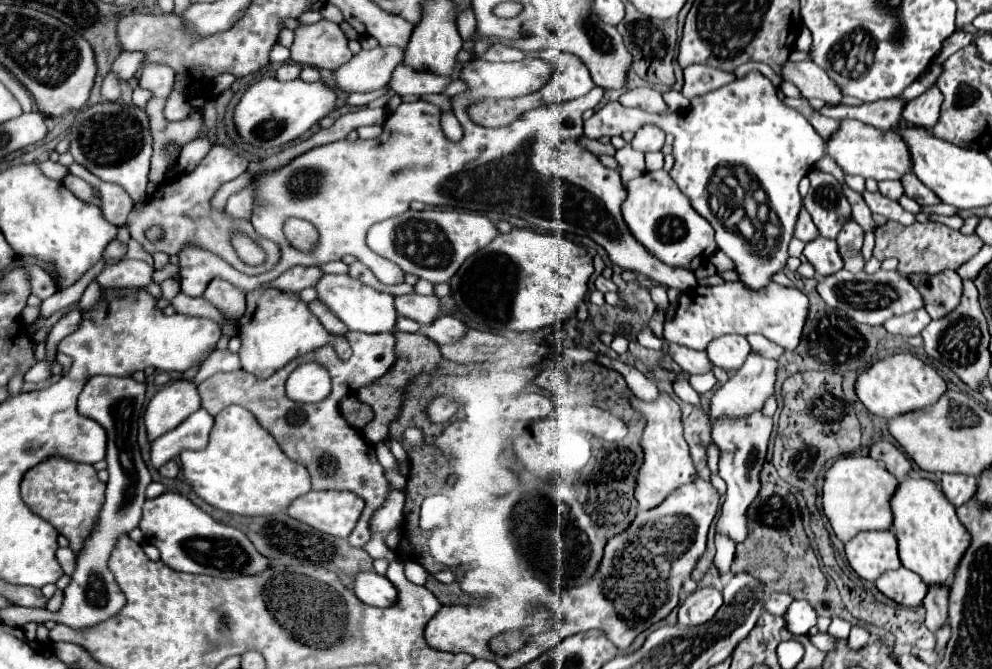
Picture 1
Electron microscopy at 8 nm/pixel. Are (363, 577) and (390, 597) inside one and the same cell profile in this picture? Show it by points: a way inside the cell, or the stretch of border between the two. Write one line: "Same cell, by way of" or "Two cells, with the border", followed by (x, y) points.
Same cell, by way of (390, 595)

